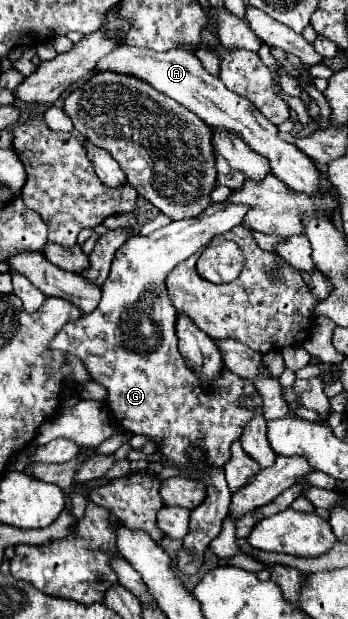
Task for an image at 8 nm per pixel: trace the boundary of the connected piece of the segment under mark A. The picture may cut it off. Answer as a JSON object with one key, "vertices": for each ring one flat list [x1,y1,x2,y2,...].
{"vertices":[[118,46,112,52,108,52,104,58,98,60,96,72,106,72,106,70,134,76,134,78,150,84,158,92,174,98,176,102,180,102,182,106,192,110,194,114,198,114,198,118,202,118,208,126,228,128,228,130,240,134,242,140,254,152,258,152,258,154,262,154,262,156,266,156,270,160,270,172,280,182,284,182,288,186,288,190,298,192,298,194,308,194,308,196,322,194,320,182,318,182,320,172,314,166,314,162,302,150,298,150,294,144,284,142,276,132,278,128,272,122,268,122,260,114,260,110,256,110,252,106,252,102,248,102,244,96,232,94,218,78,208,74,204,70,202,62,192,52,186,52,186,50,152,52,148,48]]}

